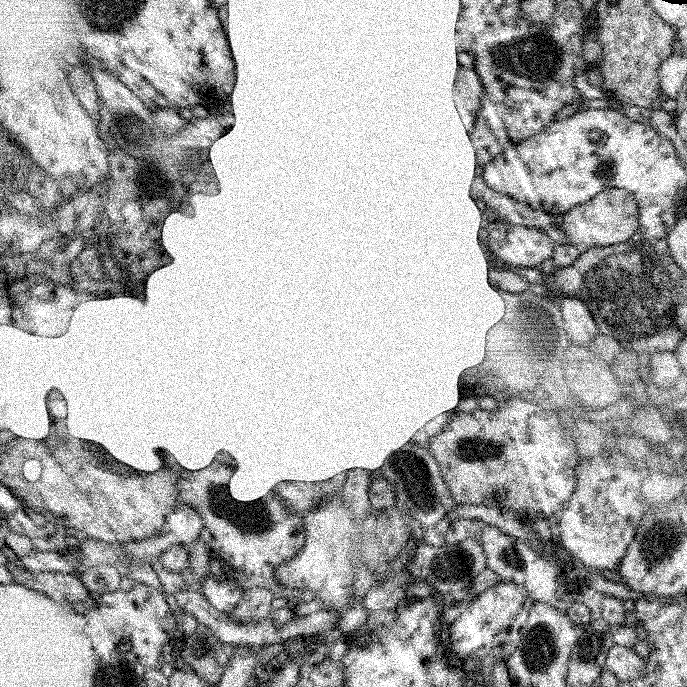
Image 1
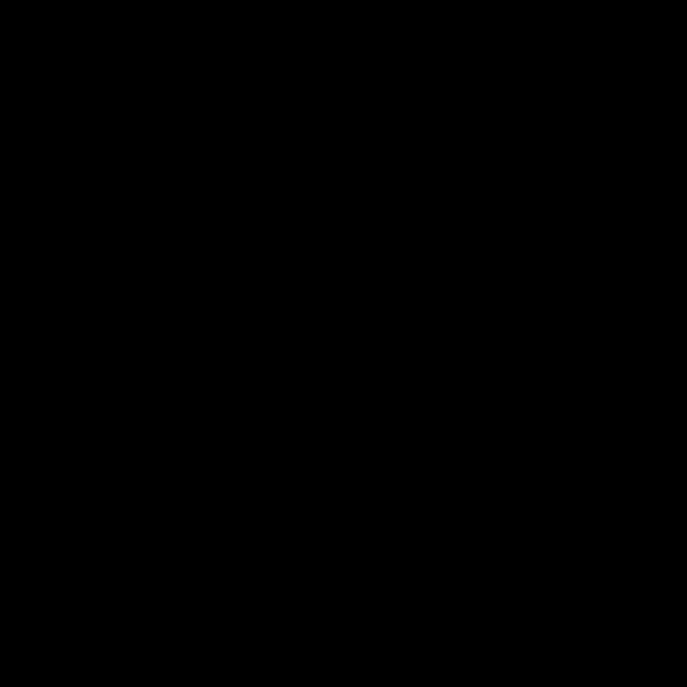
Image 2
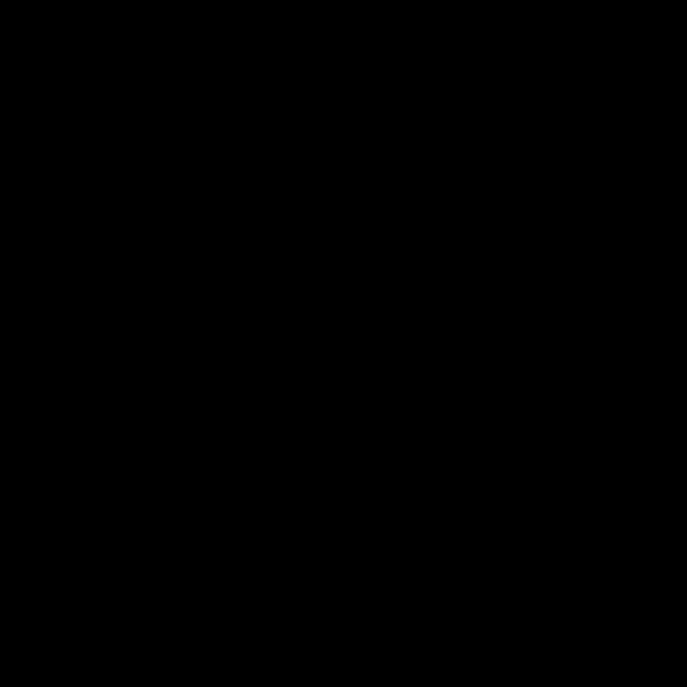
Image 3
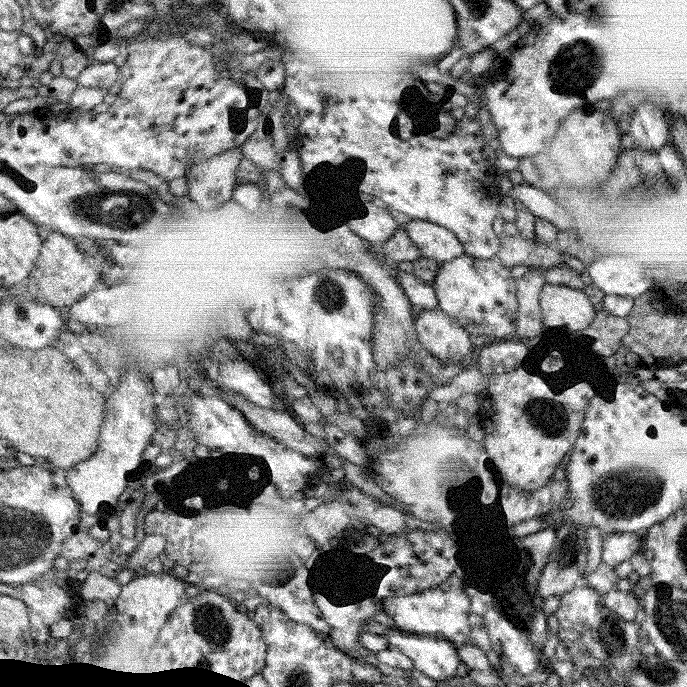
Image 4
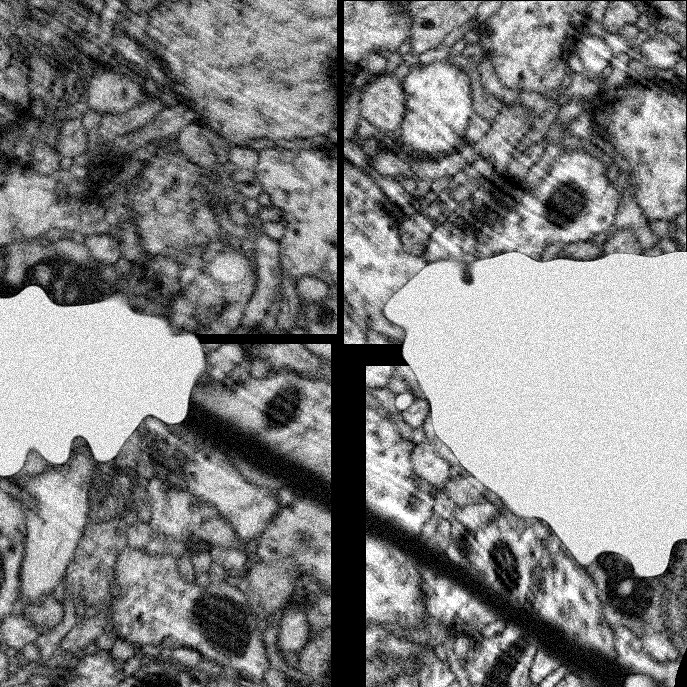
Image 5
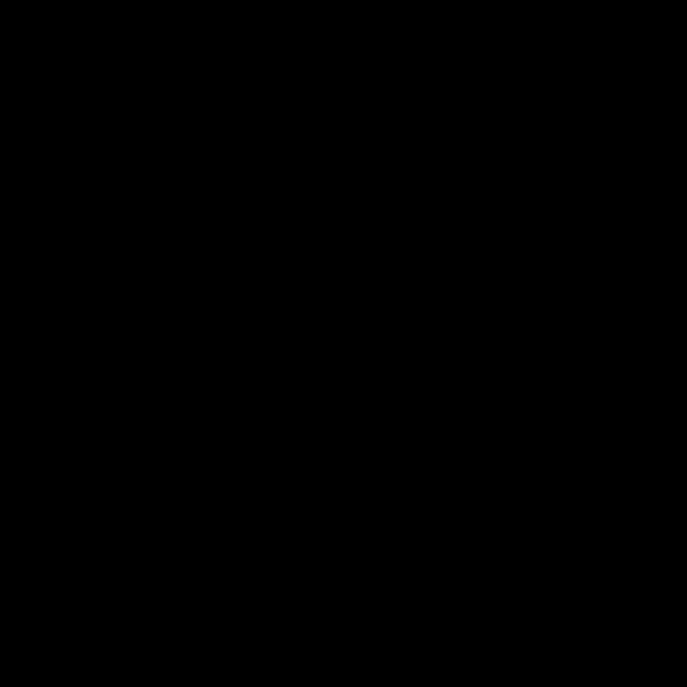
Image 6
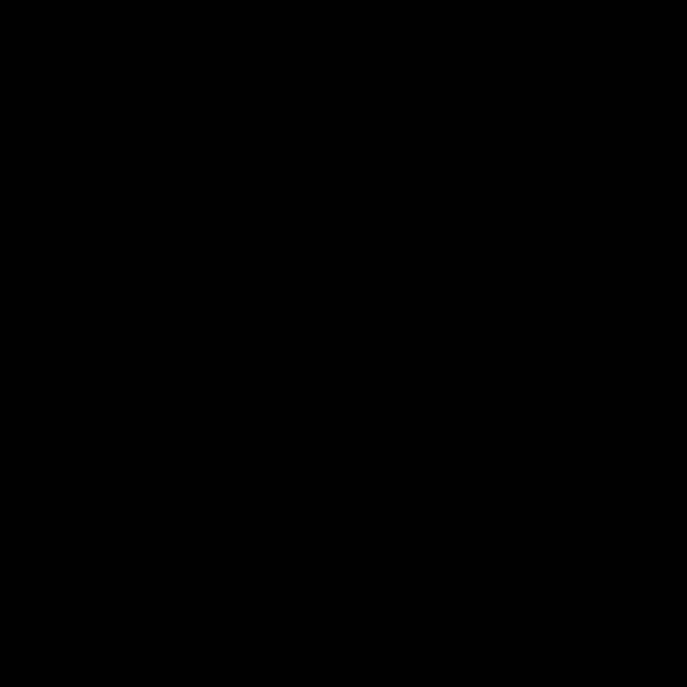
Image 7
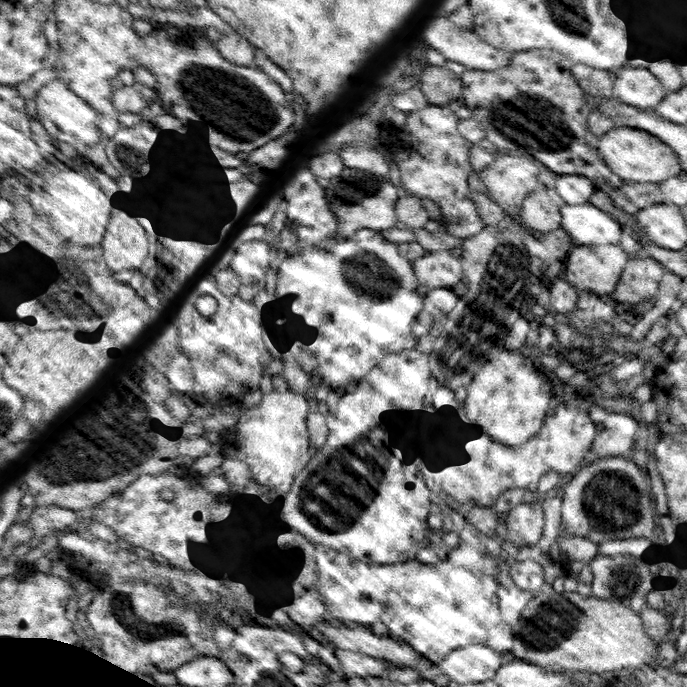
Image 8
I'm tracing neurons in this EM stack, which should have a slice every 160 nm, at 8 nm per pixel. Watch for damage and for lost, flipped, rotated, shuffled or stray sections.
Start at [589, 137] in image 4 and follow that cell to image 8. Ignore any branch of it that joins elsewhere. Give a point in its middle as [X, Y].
[636, 156]

